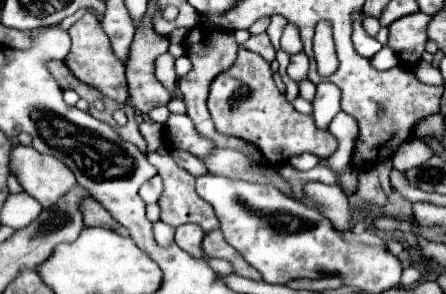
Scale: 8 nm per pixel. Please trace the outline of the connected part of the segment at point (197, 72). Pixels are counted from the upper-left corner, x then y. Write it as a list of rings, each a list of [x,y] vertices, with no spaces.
[[[207,31],[207,33],[203,33],[203,37],[201,37],[199,43],[189,43],[189,39],[187,39],[187,43],[185,43],[185,55],[191,59],[193,69],[191,69],[187,75],[179,77],[177,87],[179,87],[179,91],[181,91],[181,97],[183,97],[185,105],[187,105],[187,115],[189,115],[191,121],[195,123],[195,129],[197,129],[199,135],[203,135],[203,137],[215,141],[217,147],[233,147],[233,149],[239,149],[239,151],[247,153],[245,141],[235,139],[235,137],[221,135],[221,133],[215,129],[213,119],[211,119],[211,115],[209,115],[209,111],[207,111],[207,105],[205,105],[205,101],[207,101],[207,89],[209,89],[213,77],[217,77],[223,69],[229,69],[229,67],[233,65],[235,57],[237,57],[237,49],[239,49],[239,45],[237,45],[237,41],[235,41],[235,37],[233,37],[233,31]]]

